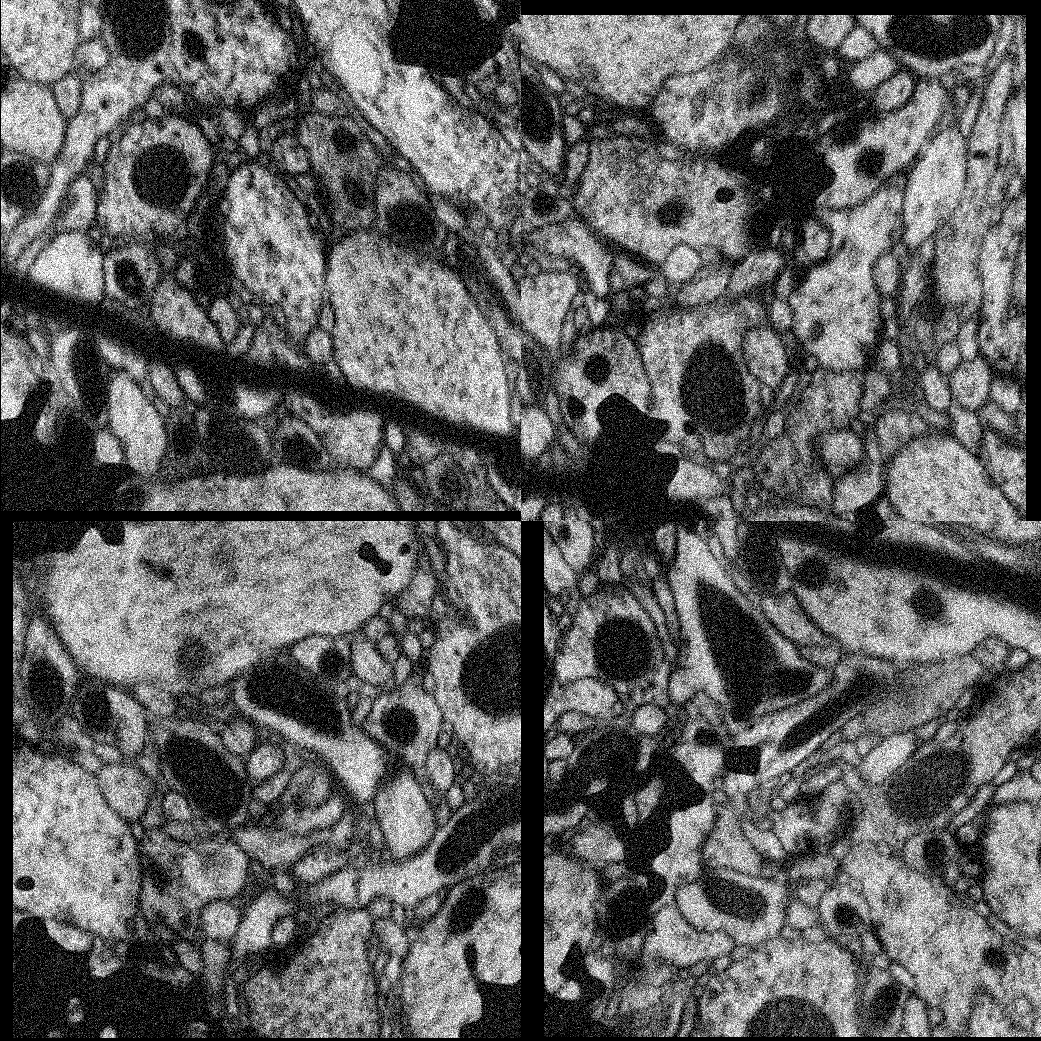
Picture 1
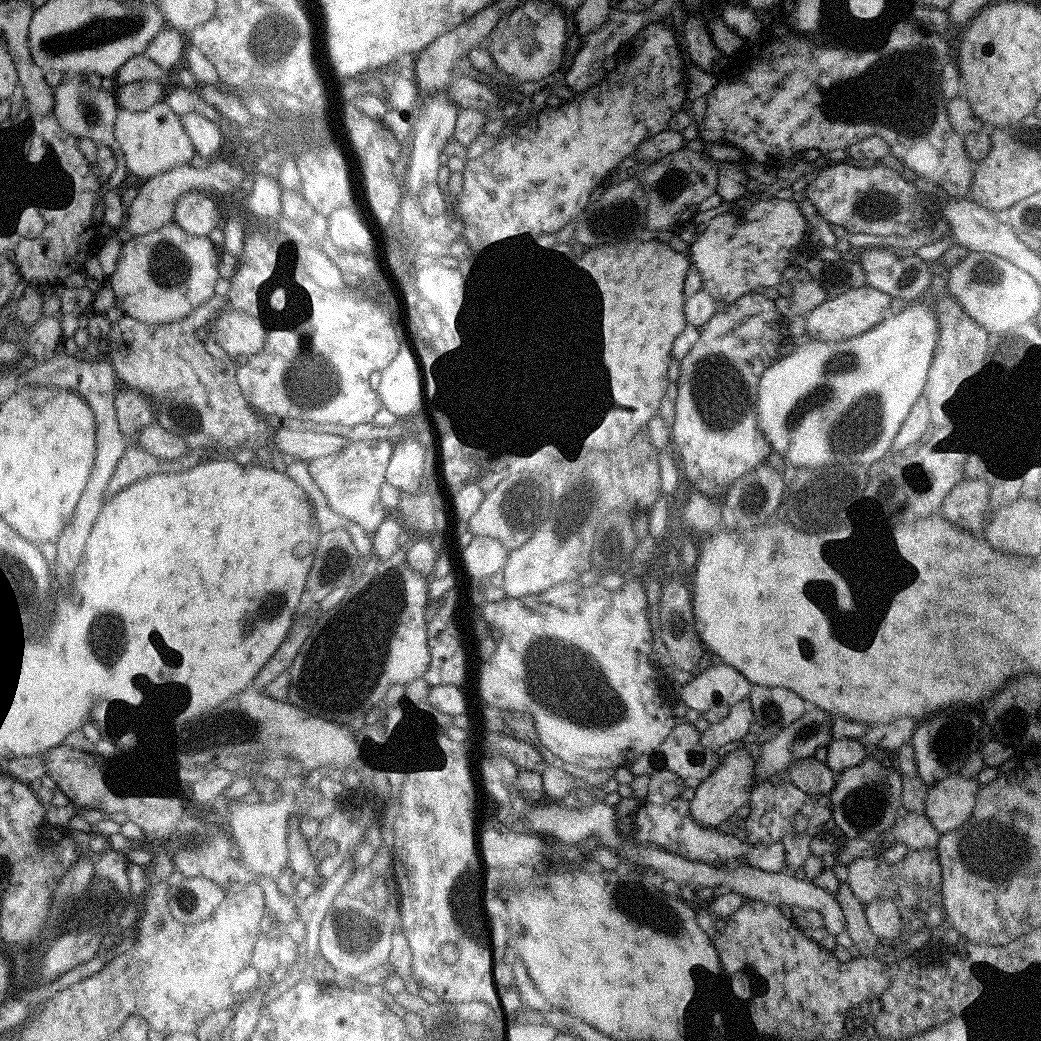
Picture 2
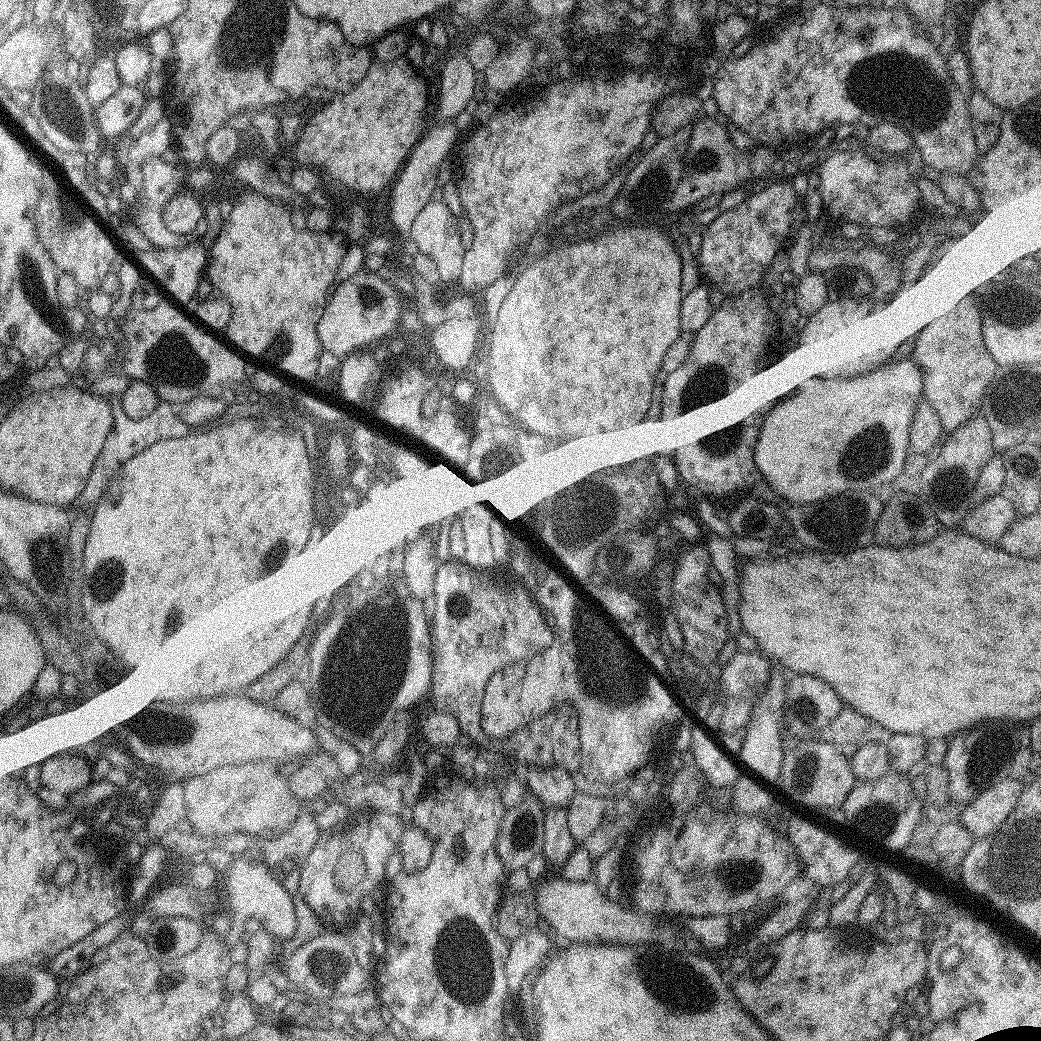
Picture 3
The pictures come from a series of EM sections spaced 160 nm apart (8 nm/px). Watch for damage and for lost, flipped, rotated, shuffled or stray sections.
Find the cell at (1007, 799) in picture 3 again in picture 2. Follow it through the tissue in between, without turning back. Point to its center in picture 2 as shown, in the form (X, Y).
(949, 804)

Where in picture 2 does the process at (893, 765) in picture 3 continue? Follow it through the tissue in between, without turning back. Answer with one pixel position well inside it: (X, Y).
(890, 737)

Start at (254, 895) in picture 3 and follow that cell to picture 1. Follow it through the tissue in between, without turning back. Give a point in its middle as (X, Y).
(879, 763)

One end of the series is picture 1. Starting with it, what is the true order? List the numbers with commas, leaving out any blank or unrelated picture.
1, 2, 3

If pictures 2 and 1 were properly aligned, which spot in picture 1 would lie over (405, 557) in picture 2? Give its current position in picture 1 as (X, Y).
(684, 557)

